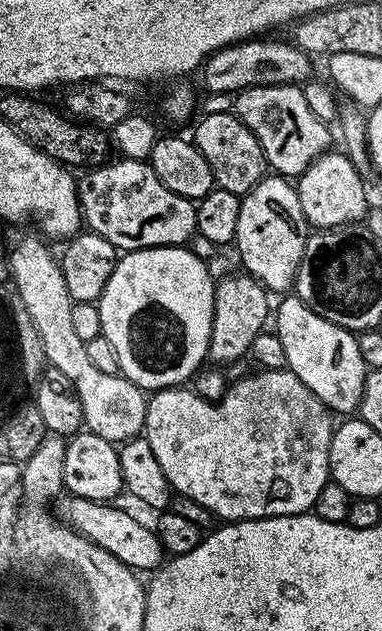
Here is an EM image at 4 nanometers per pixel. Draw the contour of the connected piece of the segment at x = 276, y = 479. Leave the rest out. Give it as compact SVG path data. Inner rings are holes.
M259 369L258 374L250 374L247 378L242 378L238 383L231 385L227 389L225 396L217 400L202 398L194 393L190 388L171 388L159 390L149 395L146 403L146 428L144 437L152 448L152 456L160 460L160 468L164 468L164 476L169 480L171 487L177 493L191 497L196 504L203 505L210 510L213 517L218 520L231 522L247 522L249 518L275 518L276 516L292 516L293 514L305 514L313 511L317 504L317 497L320 496L321 489L330 477L330 441L334 435L336 425L331 411L327 410L319 398L289 370L264 370Z

